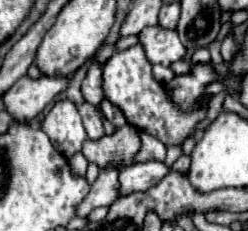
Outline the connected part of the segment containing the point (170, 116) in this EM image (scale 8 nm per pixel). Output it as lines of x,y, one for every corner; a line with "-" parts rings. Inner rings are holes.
134,45
126,51
116,51
102,67
102,77
104,95
124,111
128,123
152,137
158,137
164,145
180,145
194,131
196,123
206,117
206,107
186,115
168,99
164,85
152,77
152,63
146,61
142,45

